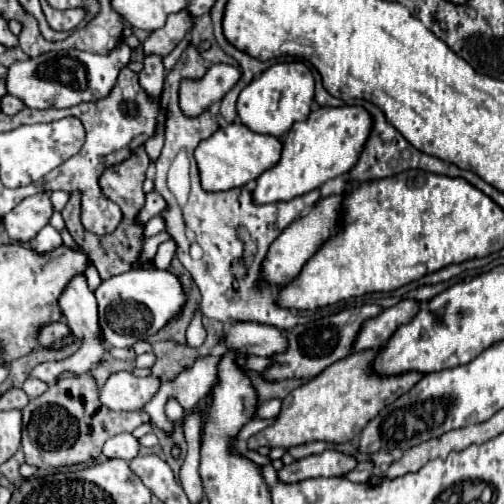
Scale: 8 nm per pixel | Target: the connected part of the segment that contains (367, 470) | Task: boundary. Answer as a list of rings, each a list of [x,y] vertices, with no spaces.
[[[365,461],[365,463],[357,463],[357,467],[353,471],[349,471],[347,475],[343,475],[343,477],[353,481],[353,483],[365,483],[365,481],[369,481],[371,473],[373,473],[373,463]]]

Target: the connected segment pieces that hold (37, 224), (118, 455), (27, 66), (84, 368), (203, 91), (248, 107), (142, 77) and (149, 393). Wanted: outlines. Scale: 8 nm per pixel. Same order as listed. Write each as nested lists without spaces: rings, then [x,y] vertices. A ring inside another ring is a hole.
[[[47,193],[23,199],[11,213],[1,219],[5,233],[13,243],[29,243],[51,219],[53,209]]]
[[[119,433],[107,439],[103,445],[103,455],[107,459],[115,457],[115,459],[131,461],[133,457],[137,457],[137,451],[139,451],[139,441],[131,433]]]
[[[123,43],[115,47],[109,55],[93,55],[79,49],[49,51],[35,59],[15,61],[7,67],[5,87],[7,93],[21,99],[25,107],[47,109],[47,107],[73,107],[85,101],[97,101],[109,95],[113,89],[119,69],[129,63],[131,49]]]
[[[83,273],[75,275],[75,277],[67,283],[67,287],[63,289],[63,295],[59,297],[59,309],[61,309],[61,315],[63,315],[67,327],[71,329],[71,333],[77,338],[79,351],[77,351],[73,357],[65,359],[63,363],[41,363],[41,365],[37,365],[37,367],[29,373],[29,377],[37,377],[37,379],[41,379],[41,381],[45,381],[45,383],[57,379],[57,377],[59,377],[61,373],[65,373],[65,371],[73,371],[75,375],[83,375],[83,373],[91,371],[91,367],[95,367],[95,365],[101,361],[103,353],[105,353],[103,341],[99,339],[99,337],[101,337],[101,331],[99,331],[99,321],[97,321],[95,295],[91,293],[91,289],[89,289],[89,285],[87,285],[87,279],[85,279]]]
[[[211,65],[201,79],[181,79],[179,107],[187,117],[199,117],[217,103],[237,81],[241,73],[233,65]]]
[[[301,61],[291,63],[275,63],[267,71],[261,73],[259,79],[251,81],[237,99],[237,115],[243,125],[247,125],[255,133],[265,133],[273,137],[283,137],[295,121],[307,119],[311,113],[315,81],[309,67]]]
[[[147,55],[143,63],[145,63],[145,67],[139,73],[139,85],[143,87],[143,91],[147,95],[151,95],[153,99],[159,99],[161,89],[163,89],[163,81],[165,81],[165,69],[163,69],[161,57]]]
[[[119,371],[113,373],[99,389],[99,399],[113,411],[137,411],[155,395],[159,383],[161,381],[153,375],[143,379],[127,371]]]

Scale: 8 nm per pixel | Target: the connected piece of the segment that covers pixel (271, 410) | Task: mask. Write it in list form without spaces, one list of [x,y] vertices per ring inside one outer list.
[[[271,399],[259,407],[259,411],[255,413],[255,419],[273,419],[279,413],[279,409],[281,409],[281,401]]]

